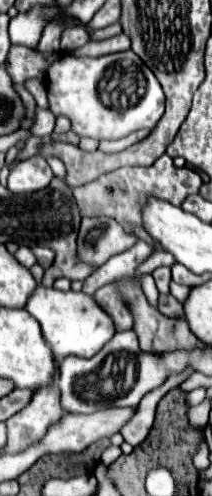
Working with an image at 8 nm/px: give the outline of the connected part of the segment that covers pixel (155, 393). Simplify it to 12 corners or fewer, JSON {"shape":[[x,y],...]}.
{"shape":[[169,377],[141,399],[133,419],[121,429],[133,447],[149,435],[155,407],[167,391],[185,381]]}

